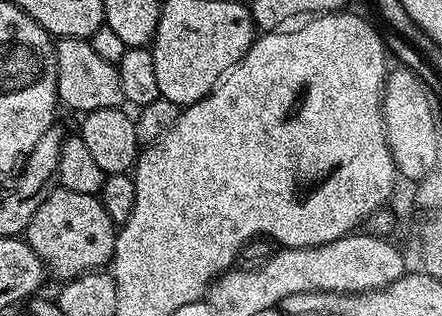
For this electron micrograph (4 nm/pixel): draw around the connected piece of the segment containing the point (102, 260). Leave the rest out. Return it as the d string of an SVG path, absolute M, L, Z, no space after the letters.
M57 187L30 218L26 239L34 254L44 261L47 275L67 282L83 272L103 269L111 261L117 231L118 224L111 220L99 195L74 194L74 190Z

